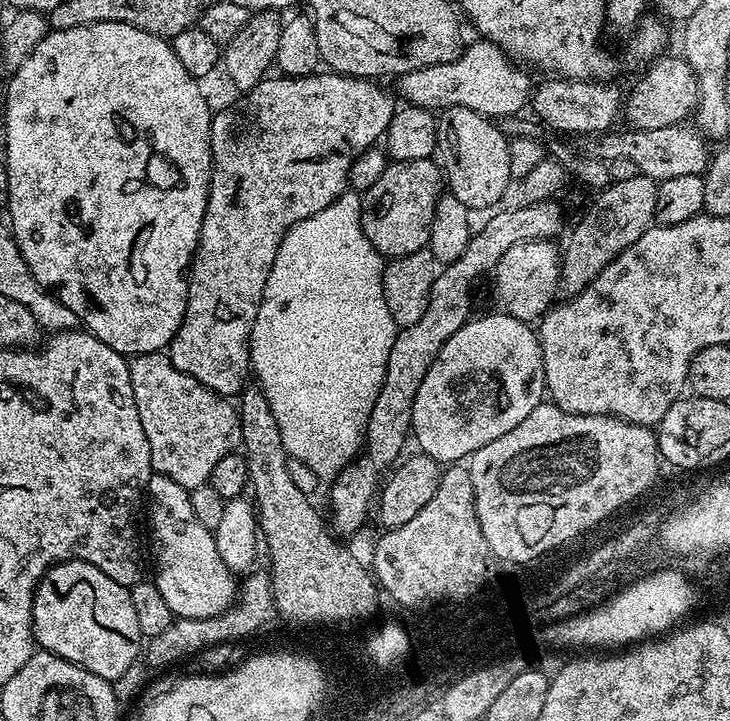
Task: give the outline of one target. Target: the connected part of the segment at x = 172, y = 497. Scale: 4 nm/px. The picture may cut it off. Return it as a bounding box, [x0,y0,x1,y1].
[146,474,238,620]

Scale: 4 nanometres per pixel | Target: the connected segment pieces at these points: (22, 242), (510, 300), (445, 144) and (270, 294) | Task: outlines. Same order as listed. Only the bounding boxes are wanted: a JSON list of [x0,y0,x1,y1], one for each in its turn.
[[3,20,212,358],[494,240,562,322],[438,106,513,210],[250,190,397,482]]

